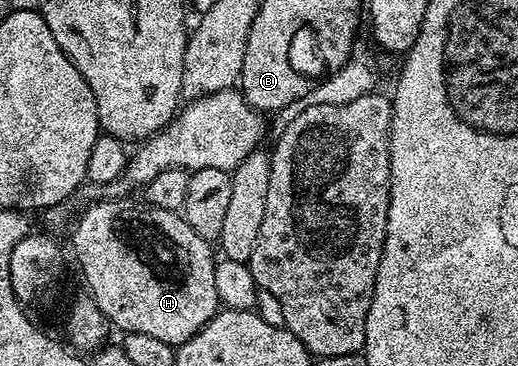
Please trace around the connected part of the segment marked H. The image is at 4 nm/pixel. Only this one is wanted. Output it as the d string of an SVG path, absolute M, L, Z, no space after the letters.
M96 201L75 220L72 231L72 251L76 254L76 263L80 266L80 275L88 286L87 294L98 305L105 319L113 328L121 327L121 332L137 331L147 333L149 337L158 337L173 345L184 343L194 333L198 333L221 310L222 300L214 285L214 269L218 262L214 247L209 240L198 237L194 229L184 219L183 214L167 211L161 207L148 205L148 269L142 267L106 229L106 213L114 211L112 201Z

